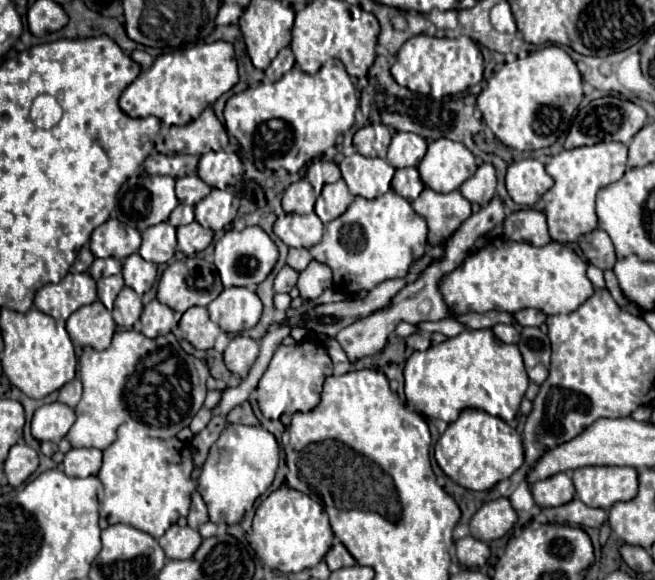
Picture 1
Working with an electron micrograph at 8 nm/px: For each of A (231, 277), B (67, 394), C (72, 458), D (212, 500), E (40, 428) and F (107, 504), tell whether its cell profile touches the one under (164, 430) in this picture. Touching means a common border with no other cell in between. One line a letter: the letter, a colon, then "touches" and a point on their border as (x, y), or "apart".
A: apart
B: touches (81, 394)
C: touches (87, 447)
D: apart
E: touches (72, 423)
F: touches (145, 425)

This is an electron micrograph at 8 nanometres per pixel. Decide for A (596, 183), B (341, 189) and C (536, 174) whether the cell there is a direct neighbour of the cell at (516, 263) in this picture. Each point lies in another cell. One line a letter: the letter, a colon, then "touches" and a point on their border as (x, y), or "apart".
A: touches (562, 242)
B: apart
C: apart

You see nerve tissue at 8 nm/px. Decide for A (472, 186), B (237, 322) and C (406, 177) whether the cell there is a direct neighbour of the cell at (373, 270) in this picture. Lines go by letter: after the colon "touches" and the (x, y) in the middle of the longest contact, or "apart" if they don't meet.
A: apart
B: apart
C: touches (400, 195)

